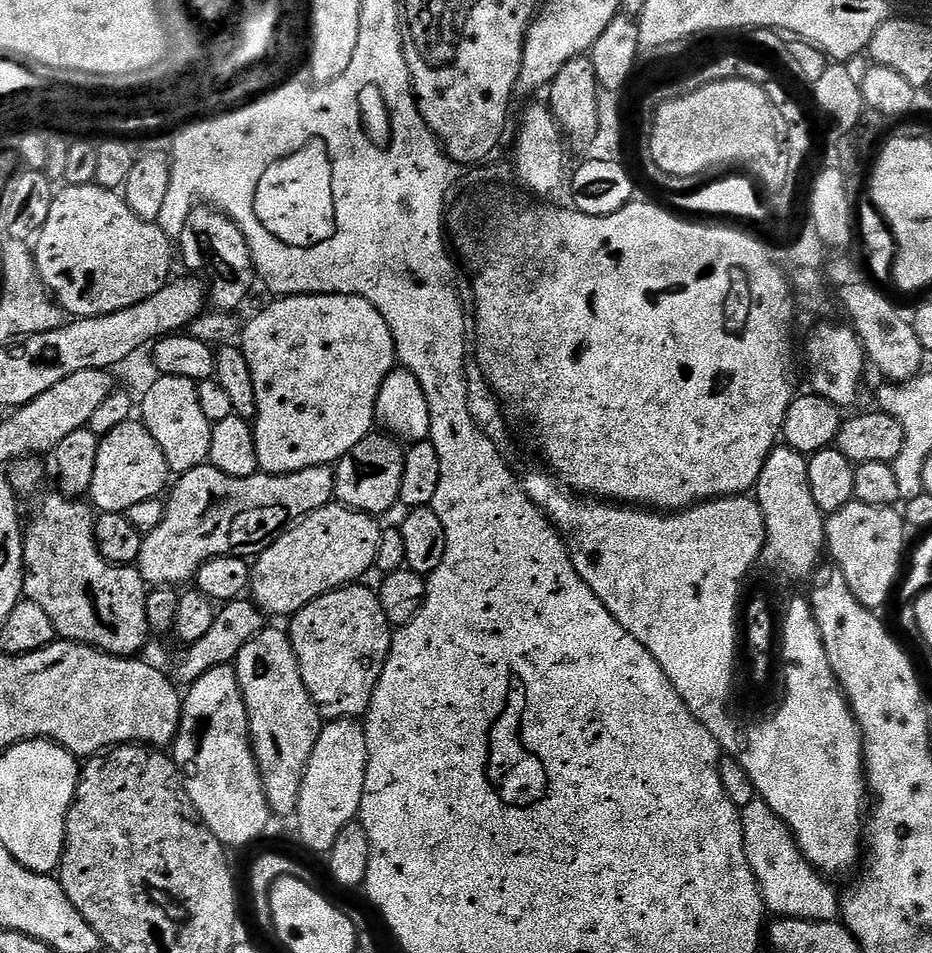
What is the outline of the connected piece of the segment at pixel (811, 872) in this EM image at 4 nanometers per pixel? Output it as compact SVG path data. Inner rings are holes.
M762 799L740 809L744 827L744 849L750 870L760 887L764 907L773 917L790 920L836 920L840 915L840 896L829 881L802 854L784 820Z

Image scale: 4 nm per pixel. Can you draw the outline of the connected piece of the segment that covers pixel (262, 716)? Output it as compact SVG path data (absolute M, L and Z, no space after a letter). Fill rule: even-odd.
M272 626L263 628L254 638L250 638L250 642L246 642L246 646L242 646L235 658L234 667L238 674L242 698L246 702L252 753L256 755L256 765L260 771L268 806L277 817L291 817L298 806L298 794L304 771L310 762L310 754L314 750L314 742L318 742L318 734L322 727L320 709L316 707L302 682L298 658L292 649L292 637L285 629L283 632L282 629Z

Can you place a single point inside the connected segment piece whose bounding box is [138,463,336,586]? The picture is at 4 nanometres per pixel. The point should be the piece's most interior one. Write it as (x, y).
(208, 514)

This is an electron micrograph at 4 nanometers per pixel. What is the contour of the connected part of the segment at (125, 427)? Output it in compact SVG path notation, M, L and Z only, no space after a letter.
M139 419L122 422L122 426L114 426L114 430L100 437L98 462L94 466L94 482L90 493L91 507L97 513L127 514L130 506L157 499L169 484L170 473L166 454L162 454L162 446L154 442L150 430L146 430L146 426Z

